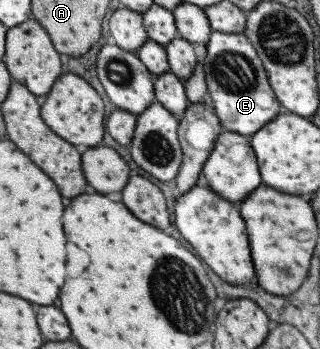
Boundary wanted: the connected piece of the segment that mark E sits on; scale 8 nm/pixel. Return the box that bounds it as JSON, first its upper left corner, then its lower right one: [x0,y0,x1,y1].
[202,31,283,136]

